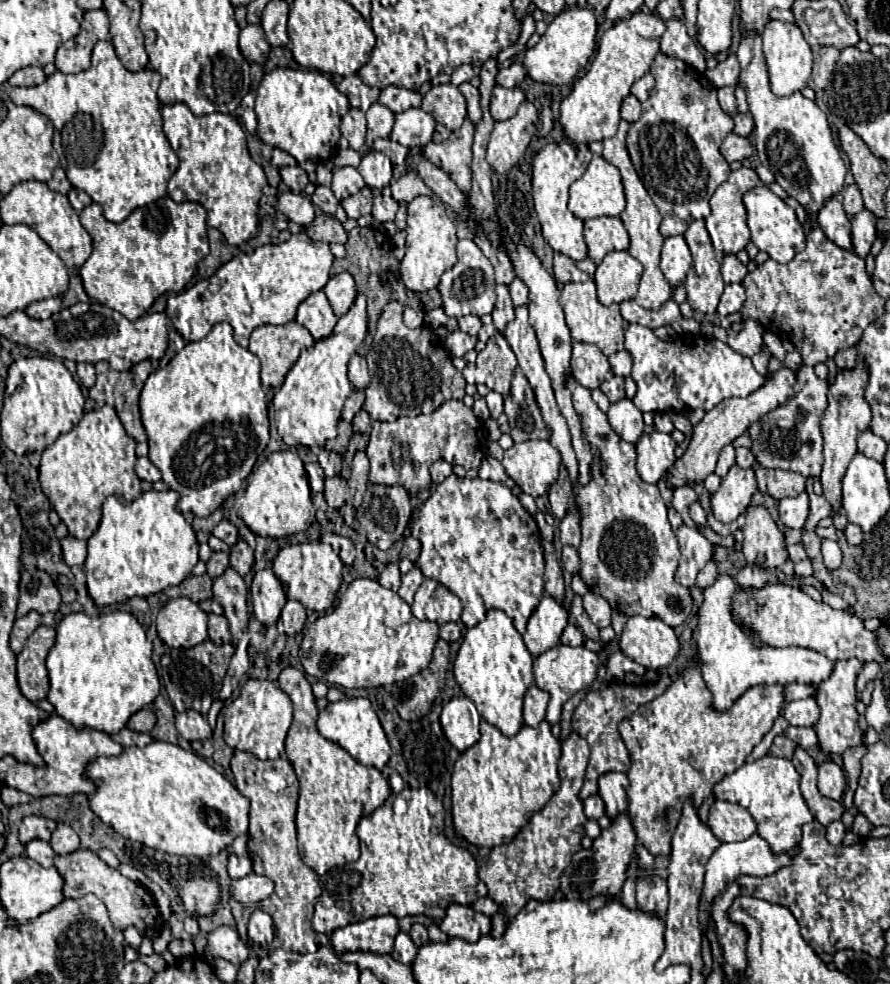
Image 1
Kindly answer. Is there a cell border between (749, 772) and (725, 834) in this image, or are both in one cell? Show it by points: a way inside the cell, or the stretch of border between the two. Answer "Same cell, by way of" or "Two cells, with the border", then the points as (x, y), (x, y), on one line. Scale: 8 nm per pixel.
Two cells, with the border (716, 799), (744, 806), (755, 819), (758, 826), (757, 832)

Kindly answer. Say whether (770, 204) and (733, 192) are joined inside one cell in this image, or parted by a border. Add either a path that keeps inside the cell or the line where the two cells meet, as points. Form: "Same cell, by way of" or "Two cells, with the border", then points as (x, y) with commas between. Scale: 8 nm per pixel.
Two cells, with the border (750, 241), (750, 230), (747, 224), (747, 213), (743, 196), (745, 192), (750, 192), (761, 184)

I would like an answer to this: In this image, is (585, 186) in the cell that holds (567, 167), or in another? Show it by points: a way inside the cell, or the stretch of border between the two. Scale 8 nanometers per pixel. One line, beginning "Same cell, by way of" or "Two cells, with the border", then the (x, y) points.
Two cells, with the border (584, 221), (577, 218), (569, 210), (570, 187), (575, 180), (583, 176), (594, 155)

